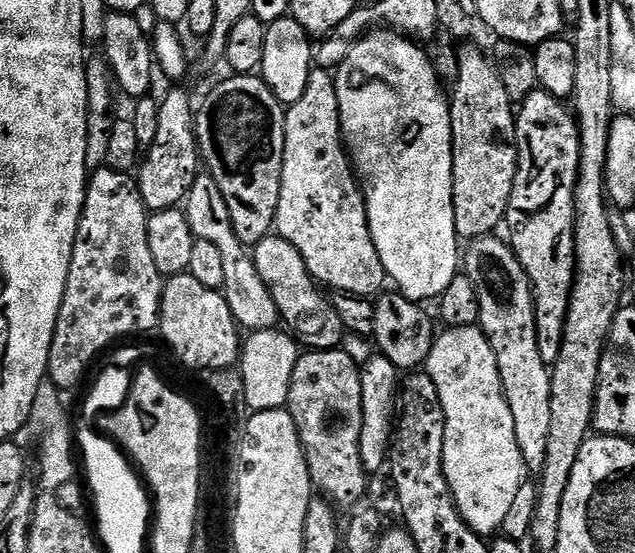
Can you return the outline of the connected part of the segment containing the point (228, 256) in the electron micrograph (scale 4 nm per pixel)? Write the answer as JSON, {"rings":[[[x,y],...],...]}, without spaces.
{"rings":[[[200,171],[199,177],[193,182],[190,194],[187,195],[185,211],[191,233],[194,234],[196,240],[213,242],[222,255],[225,280],[221,291],[223,297],[229,302],[229,310],[236,324],[248,333],[274,329],[281,320],[277,303],[273,300],[270,288],[266,286],[261,274],[258,273],[248,245],[235,237],[233,218],[229,218],[229,206],[225,206],[225,194],[221,194],[221,186],[217,186],[210,172]]]}

